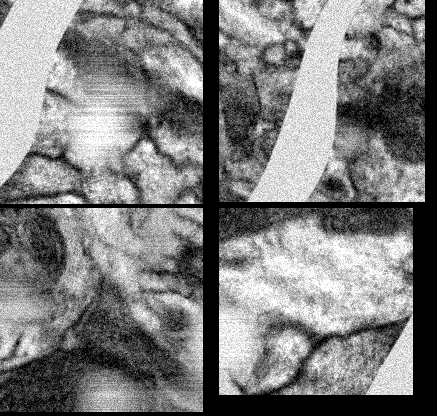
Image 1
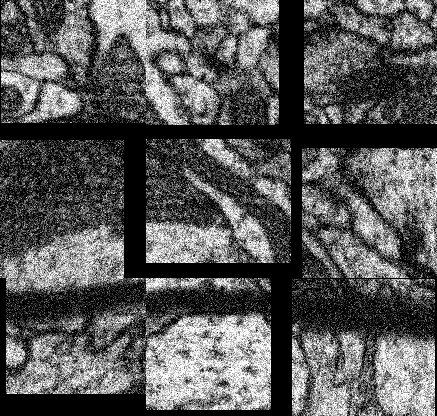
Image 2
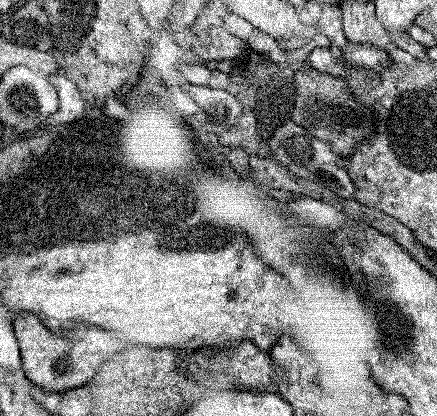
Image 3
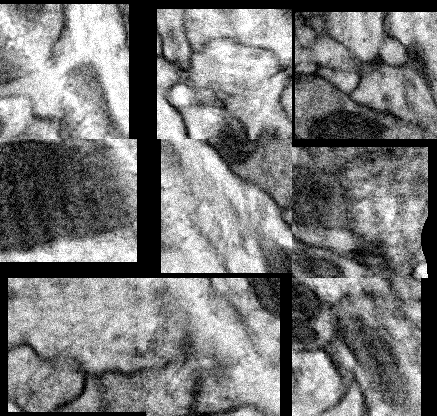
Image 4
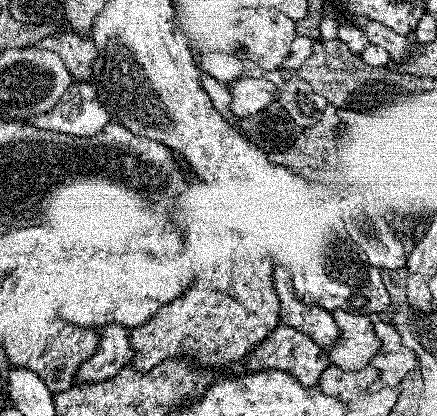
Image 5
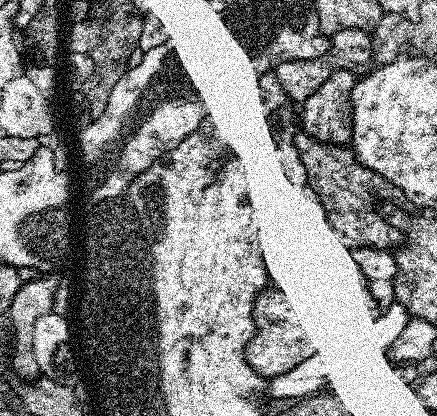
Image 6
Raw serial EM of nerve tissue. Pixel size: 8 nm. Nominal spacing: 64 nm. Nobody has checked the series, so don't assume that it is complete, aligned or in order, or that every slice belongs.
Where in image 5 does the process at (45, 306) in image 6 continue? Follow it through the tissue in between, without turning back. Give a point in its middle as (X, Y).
(79, 56)

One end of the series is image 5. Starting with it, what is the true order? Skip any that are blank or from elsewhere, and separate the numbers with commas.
5, 4, 6, 2, 1, 3

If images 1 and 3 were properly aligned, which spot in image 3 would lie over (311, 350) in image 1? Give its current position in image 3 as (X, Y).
(114, 354)

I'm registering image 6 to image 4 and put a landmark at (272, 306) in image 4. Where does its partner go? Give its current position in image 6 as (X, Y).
(263, 37)

